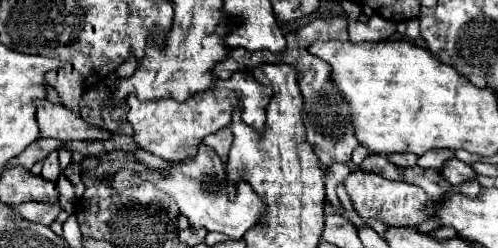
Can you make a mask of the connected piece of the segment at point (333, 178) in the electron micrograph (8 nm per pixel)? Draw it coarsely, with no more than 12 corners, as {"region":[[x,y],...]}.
{"region":[[331,164],[325,178],[326,198],[343,215],[336,188],[353,170]]}

